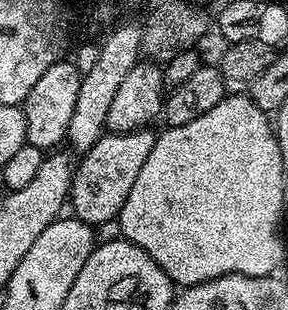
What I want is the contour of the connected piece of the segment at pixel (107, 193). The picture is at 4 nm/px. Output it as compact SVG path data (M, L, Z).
M144 128L128 134L104 133L103 138L97 140L97 144L93 144L93 148L89 148L89 152L78 159L71 175L69 195L69 210L74 217L80 218L92 228L104 226L106 222L118 219L119 214L123 211L125 200L129 200L129 192L133 192L133 184L137 180L141 168L145 168L145 160L149 156L149 152L153 152L153 144L157 137L156 131L153 131L154 129Z

